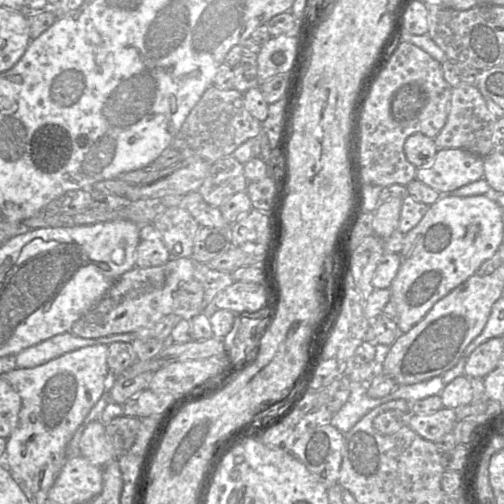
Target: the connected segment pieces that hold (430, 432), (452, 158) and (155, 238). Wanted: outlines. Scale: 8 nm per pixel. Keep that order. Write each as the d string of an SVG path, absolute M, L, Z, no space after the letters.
M443 407L432 414L409 415L406 424L422 438L435 442L452 432L456 424L456 414L454 409Z
M438 149L433 162L416 170L415 179L440 194L484 178L484 158L463 149Z
M153 224L140 226L140 242L136 250L136 266L141 268L161 266L170 260L160 232Z

